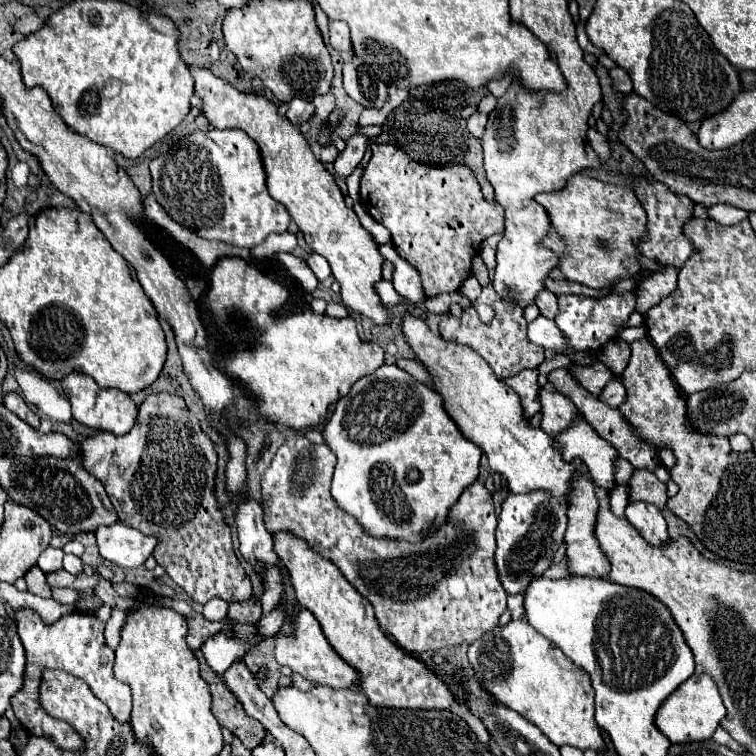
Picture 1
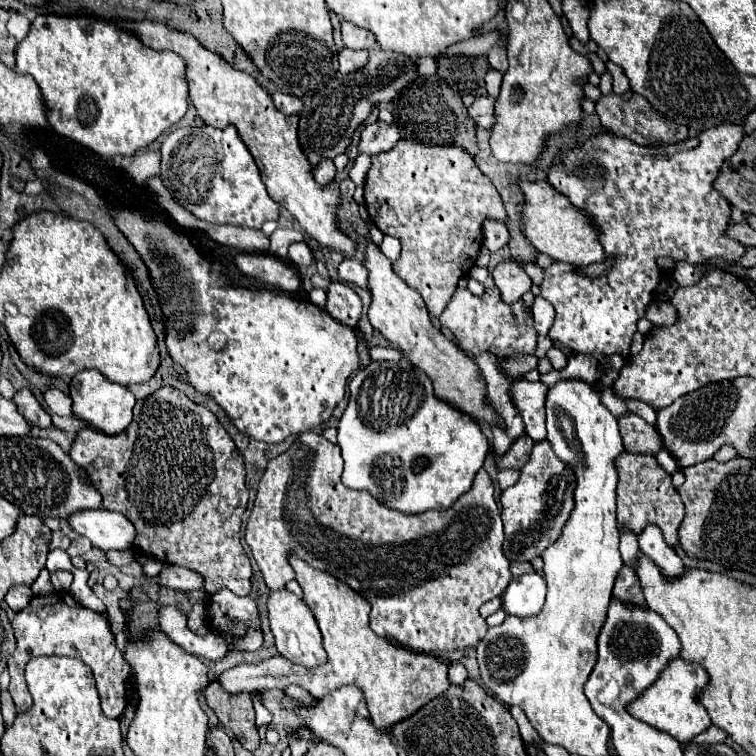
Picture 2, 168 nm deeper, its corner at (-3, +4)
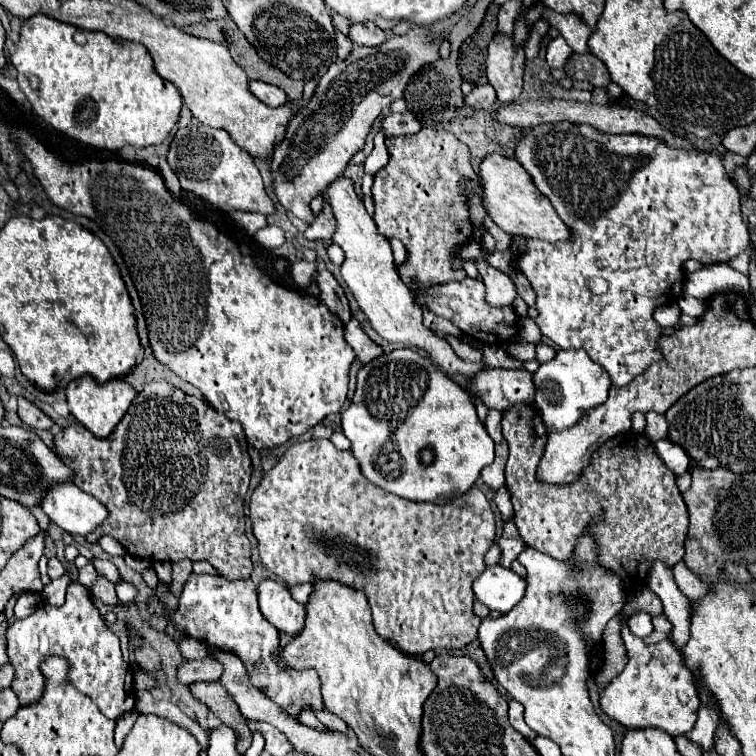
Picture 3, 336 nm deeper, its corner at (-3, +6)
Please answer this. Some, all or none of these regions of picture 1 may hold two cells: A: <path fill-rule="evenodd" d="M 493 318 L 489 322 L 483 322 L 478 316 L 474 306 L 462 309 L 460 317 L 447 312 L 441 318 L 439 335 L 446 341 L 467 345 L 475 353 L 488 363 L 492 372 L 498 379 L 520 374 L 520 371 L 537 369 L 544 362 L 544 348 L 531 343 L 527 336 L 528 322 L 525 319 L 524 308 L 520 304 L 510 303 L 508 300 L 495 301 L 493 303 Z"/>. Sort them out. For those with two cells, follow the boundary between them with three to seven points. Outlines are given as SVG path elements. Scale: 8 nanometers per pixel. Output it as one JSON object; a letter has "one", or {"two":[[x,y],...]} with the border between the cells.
{"A":"one"}

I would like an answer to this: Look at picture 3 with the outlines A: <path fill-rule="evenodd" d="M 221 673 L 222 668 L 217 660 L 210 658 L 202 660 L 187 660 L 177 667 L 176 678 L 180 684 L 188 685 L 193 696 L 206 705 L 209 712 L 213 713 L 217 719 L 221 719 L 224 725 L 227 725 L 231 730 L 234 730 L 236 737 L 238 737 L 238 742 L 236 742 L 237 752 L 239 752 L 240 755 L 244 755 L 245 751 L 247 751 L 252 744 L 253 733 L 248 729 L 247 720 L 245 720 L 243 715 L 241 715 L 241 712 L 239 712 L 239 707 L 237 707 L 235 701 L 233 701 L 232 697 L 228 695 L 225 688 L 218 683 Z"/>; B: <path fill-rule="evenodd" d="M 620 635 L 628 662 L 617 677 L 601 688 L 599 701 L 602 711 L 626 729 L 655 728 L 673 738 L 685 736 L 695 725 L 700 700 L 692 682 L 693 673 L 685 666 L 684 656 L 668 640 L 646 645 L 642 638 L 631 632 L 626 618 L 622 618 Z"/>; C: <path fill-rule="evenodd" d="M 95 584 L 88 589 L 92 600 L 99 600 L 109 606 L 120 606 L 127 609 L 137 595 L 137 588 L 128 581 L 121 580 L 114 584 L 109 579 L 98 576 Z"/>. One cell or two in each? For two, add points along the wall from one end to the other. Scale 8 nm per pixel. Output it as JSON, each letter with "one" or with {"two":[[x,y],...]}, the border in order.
{"A":{"two":[[217,681],[197,680],[192,681],[188,685]]},"B":"one","C":{"two":[[116,584],[116,596],[128,605]]}}

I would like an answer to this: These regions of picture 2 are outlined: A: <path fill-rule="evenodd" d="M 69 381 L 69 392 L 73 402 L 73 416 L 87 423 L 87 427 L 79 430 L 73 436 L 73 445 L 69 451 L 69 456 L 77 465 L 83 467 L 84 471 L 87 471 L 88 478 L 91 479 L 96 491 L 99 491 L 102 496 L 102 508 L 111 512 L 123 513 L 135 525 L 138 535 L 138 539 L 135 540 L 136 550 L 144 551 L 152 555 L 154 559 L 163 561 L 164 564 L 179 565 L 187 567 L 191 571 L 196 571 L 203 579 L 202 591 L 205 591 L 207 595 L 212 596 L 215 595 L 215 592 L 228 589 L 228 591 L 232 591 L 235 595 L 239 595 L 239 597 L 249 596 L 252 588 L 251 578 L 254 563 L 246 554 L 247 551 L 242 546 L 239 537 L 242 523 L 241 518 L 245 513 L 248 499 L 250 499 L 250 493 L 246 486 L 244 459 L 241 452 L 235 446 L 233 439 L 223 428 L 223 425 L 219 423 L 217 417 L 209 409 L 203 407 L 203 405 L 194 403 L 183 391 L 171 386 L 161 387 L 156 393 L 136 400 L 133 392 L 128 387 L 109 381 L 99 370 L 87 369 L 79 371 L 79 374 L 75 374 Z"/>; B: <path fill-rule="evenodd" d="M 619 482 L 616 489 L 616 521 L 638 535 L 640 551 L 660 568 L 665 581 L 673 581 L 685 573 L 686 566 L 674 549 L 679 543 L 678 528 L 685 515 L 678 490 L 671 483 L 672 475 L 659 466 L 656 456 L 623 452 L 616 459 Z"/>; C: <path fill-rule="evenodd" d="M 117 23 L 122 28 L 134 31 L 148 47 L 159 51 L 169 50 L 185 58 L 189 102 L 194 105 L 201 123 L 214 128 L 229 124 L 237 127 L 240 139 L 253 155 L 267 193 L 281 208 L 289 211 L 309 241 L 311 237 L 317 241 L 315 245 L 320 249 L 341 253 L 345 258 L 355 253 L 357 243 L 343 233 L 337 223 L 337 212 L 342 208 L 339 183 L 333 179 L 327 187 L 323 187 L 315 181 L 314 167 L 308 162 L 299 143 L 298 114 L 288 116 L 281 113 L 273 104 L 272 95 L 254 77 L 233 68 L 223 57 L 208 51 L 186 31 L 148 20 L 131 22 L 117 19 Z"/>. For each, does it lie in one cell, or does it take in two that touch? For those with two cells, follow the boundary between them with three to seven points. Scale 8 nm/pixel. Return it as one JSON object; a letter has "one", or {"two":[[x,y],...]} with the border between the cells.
{"A":{"two":[[136,400],[132,408],[130,423],[123,430],[110,435],[90,425],[87,426]]},"B":{"two":[[639,535],[640,531],[652,522],[659,528],[664,540],[673,548]]},"C":"one"}

